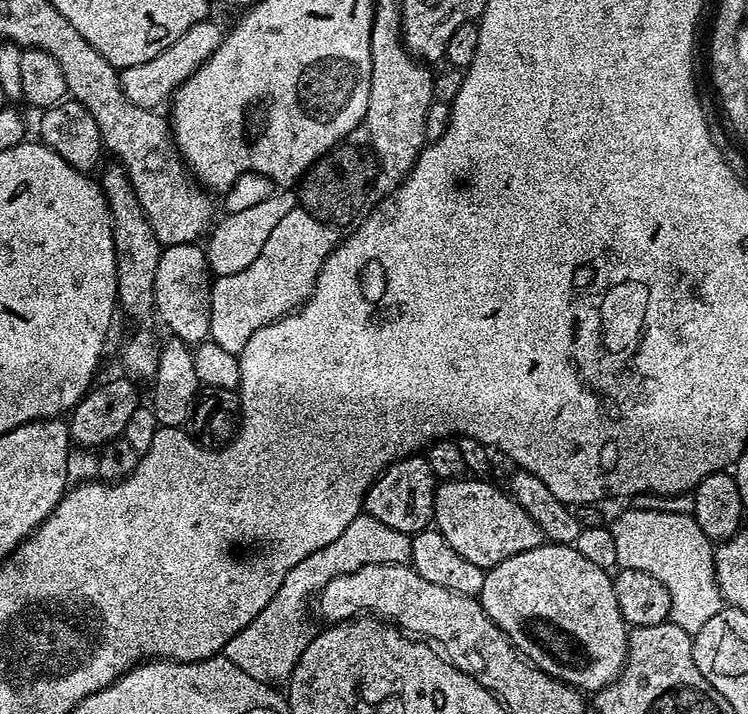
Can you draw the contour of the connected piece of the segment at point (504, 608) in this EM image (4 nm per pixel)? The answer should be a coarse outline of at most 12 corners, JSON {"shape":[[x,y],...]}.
{"shape":[[545,542],[485,571],[486,615],[584,694],[620,677],[612,576]]}

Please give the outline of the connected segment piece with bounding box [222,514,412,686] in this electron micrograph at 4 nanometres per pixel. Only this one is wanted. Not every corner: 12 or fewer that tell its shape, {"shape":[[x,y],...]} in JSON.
{"shape":[[361,514],[286,578],[222,655],[283,685],[314,635],[308,599],[412,536]]}

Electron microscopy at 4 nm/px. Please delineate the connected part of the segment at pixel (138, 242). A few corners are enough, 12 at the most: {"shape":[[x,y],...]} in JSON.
{"shape":[[118,162],[98,176],[112,215],[116,298],[144,320],[155,309],[162,246]]}

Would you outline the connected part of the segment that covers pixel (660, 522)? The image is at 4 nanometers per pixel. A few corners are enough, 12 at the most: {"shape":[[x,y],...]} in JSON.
{"shape":[[692,514],[613,519],[620,568],[654,574],[695,634],[726,607]]}

